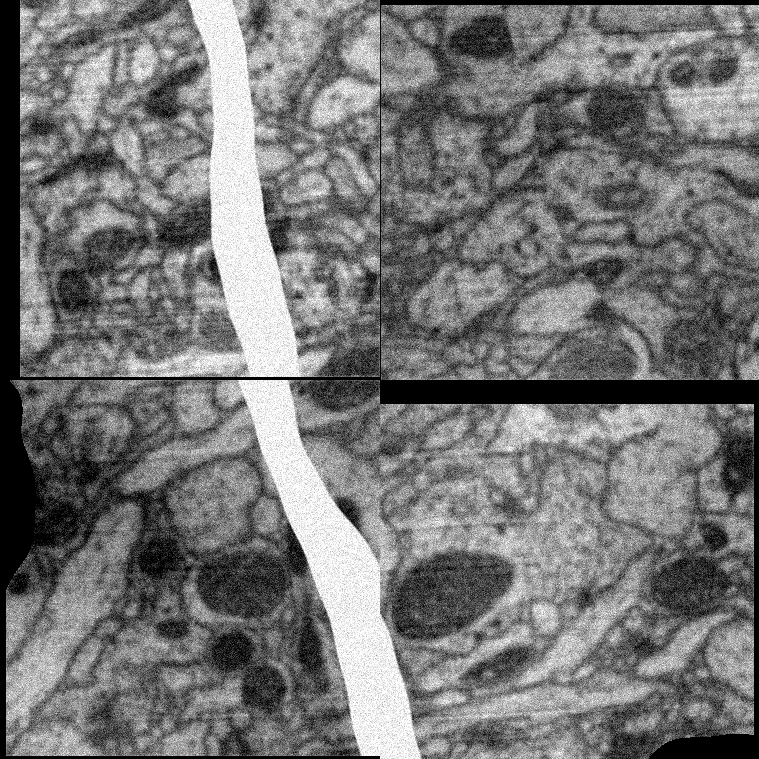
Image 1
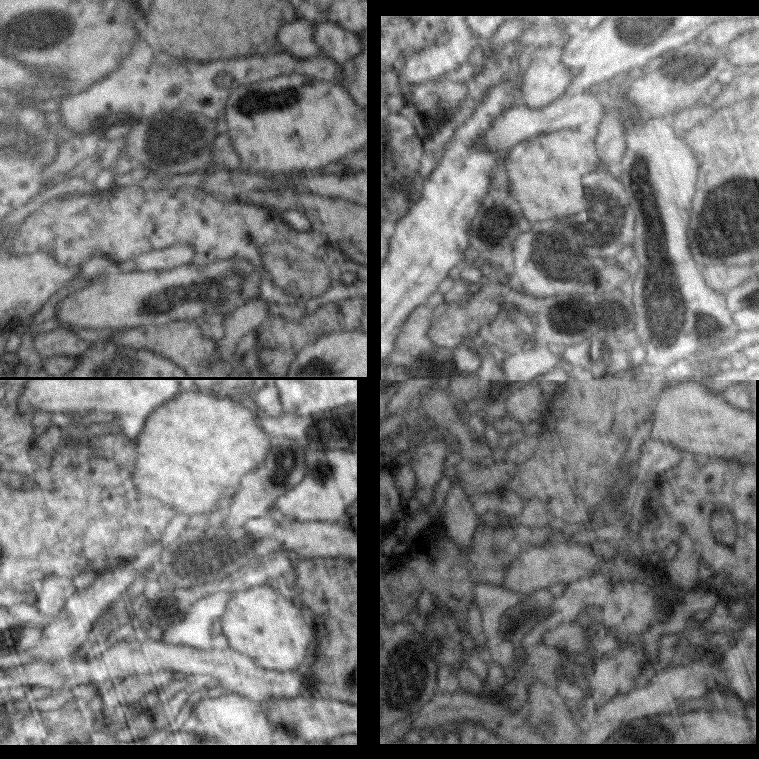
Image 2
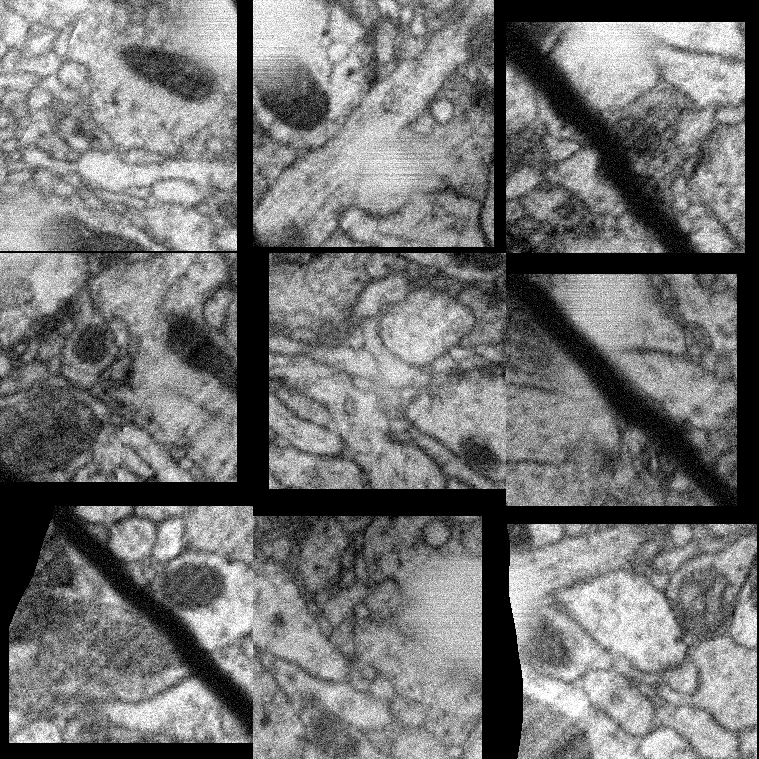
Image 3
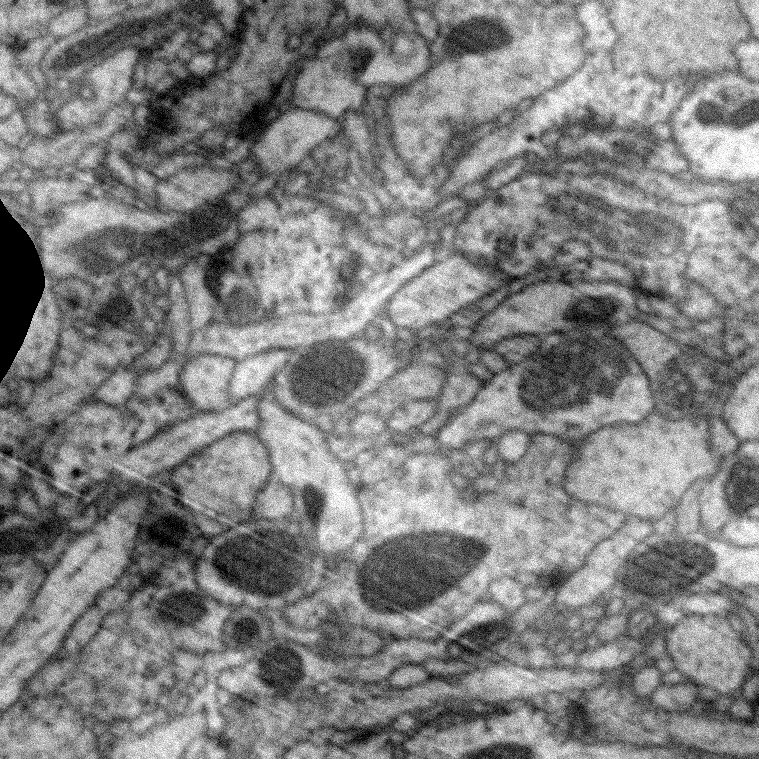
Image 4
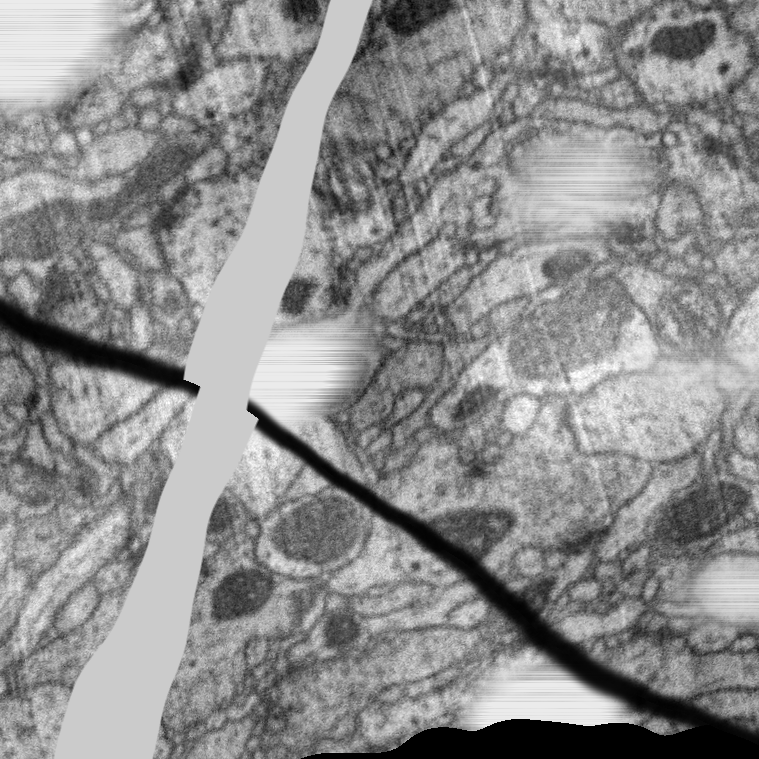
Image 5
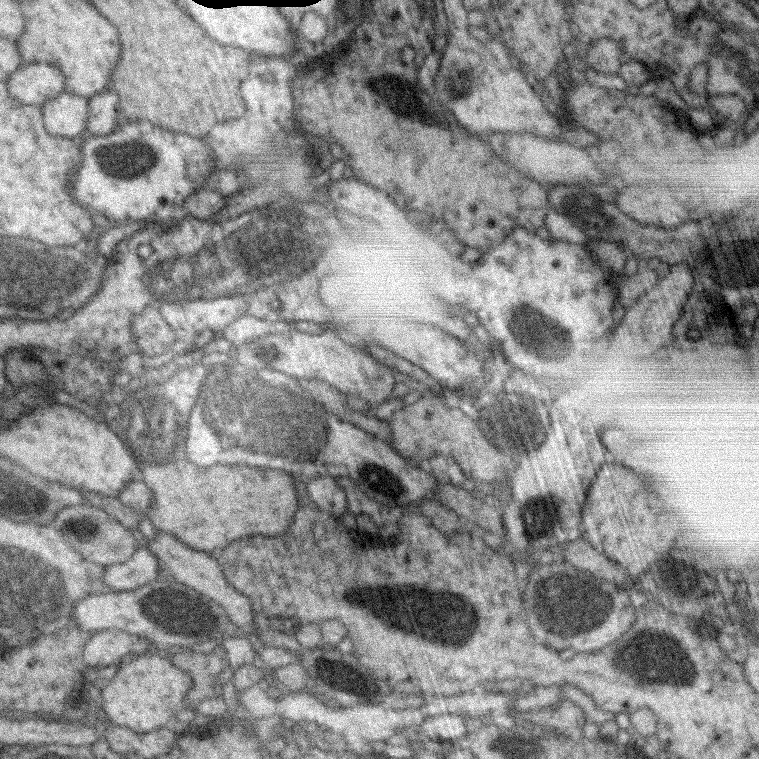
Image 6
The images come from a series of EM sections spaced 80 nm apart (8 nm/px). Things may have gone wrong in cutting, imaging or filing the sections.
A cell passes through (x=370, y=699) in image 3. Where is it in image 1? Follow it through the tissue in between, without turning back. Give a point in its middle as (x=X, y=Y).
(x=348, y=97)

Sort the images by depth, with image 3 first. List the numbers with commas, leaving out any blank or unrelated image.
3, 6, 5, 4, 1, 2

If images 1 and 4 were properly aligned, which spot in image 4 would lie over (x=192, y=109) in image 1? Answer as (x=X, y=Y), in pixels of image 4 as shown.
(x=194, y=122)

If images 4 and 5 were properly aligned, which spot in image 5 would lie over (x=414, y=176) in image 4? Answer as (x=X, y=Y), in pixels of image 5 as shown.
(x=385, y=157)

